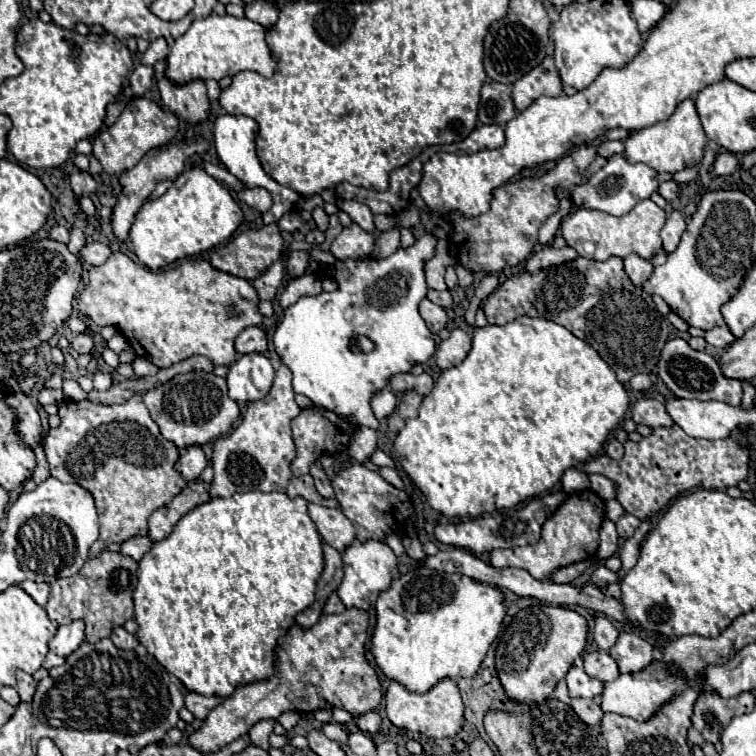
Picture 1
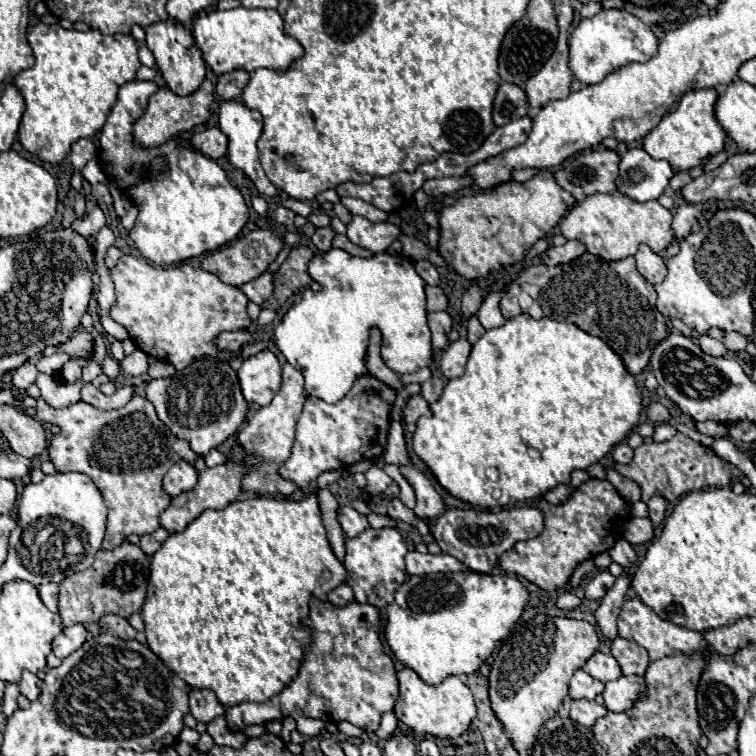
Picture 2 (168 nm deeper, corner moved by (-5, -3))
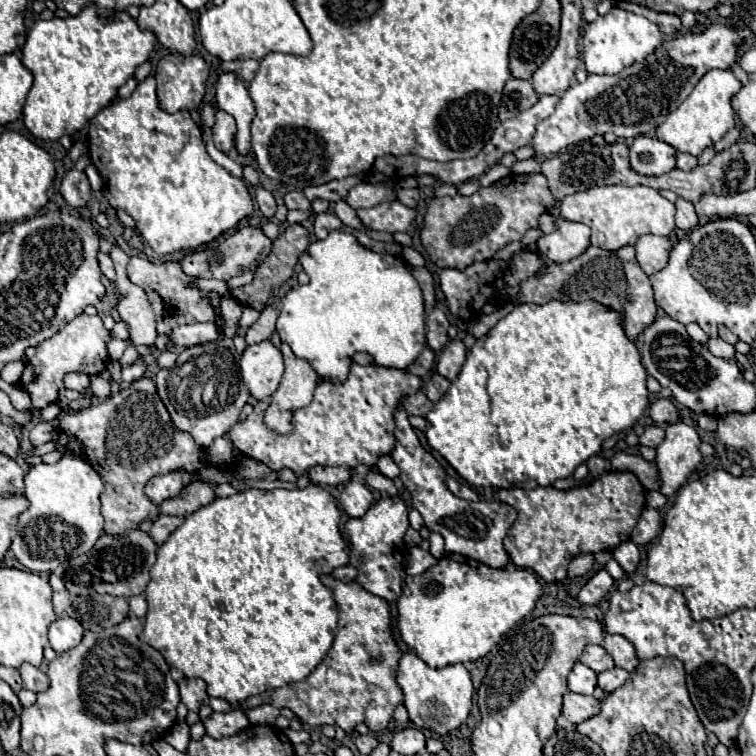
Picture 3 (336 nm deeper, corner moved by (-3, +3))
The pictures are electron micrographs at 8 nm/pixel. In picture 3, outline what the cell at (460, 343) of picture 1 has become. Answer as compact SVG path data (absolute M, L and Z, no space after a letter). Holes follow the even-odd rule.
M452 340L448 342L440 352L438 352L438 364L436 372L448 380L454 380L466 360L466 346L462 340Z

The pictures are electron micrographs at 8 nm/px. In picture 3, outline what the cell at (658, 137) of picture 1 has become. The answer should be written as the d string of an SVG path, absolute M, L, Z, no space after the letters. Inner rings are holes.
M710 70L694 86L690 96L656 128L656 138L670 144L678 152L700 156L704 148L714 146L730 128L734 128L736 122L730 98L740 90L740 86L742 84L736 80L732 70Z

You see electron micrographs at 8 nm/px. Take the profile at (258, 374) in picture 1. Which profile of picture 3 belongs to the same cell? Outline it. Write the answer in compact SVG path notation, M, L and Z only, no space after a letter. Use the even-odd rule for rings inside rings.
M268 340L252 344L242 354L240 372L244 384L248 386L248 392L256 400L266 400L276 392L280 378L284 374L282 354Z

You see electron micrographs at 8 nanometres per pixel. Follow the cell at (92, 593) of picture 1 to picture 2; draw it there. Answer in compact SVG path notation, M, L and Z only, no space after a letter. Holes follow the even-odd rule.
M124 542L114 550L98 550L96 560L88 570L72 574L60 582L60 616L64 626L82 624L88 632L102 632L98 620L102 614L120 614L130 618L130 614L140 612L146 586L150 576L150 558L140 550L140 546Z

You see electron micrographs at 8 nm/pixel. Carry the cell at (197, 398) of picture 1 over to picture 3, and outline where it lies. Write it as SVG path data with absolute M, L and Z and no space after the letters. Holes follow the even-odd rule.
M222 336L210 344L186 348L172 368L158 370L152 376L158 396L168 408L174 426L192 434L196 444L202 448L208 448L214 438L228 434L228 430L238 422L238 414L250 398L250 392L240 376L238 360L240 358L232 338Z

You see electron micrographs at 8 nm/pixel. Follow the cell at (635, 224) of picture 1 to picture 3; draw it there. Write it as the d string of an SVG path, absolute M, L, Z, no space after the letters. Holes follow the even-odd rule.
M594 186L586 192L566 196L560 202L560 216L570 222L582 222L592 230L590 242L604 250L634 246L644 234L670 236L674 232L674 204L648 186Z

